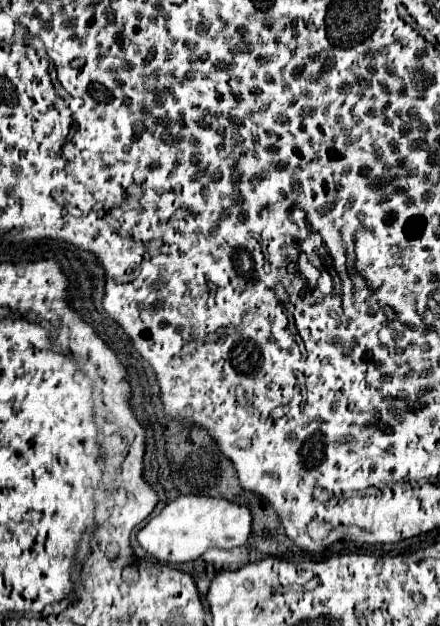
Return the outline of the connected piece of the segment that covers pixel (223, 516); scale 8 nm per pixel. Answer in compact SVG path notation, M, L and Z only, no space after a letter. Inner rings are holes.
M184 495L166 503L166 507L136 533L136 541L148 555L162 563L184 563L198 559L212 547L234 549L244 545L250 535L250 521L250 511L244 505L226 499Z

